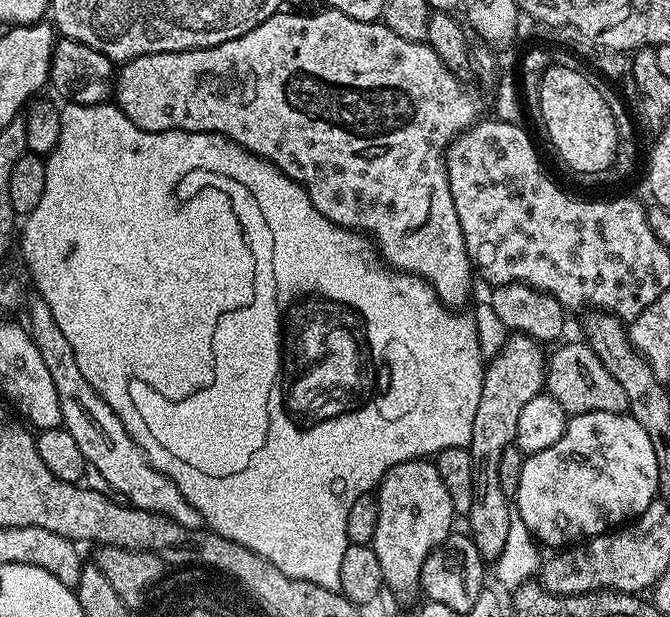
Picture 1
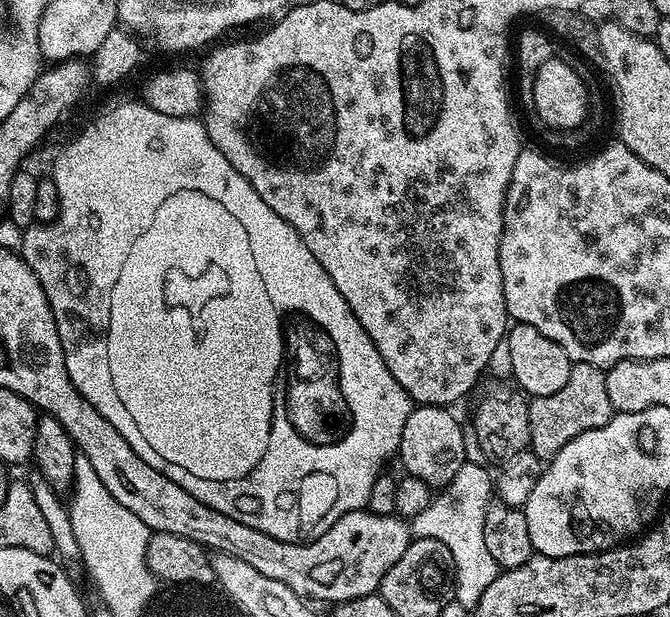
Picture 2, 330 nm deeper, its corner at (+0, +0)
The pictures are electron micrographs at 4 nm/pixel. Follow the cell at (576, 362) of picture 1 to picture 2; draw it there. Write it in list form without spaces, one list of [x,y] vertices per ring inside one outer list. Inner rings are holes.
[[[573,363],[570,378],[562,385],[562,390],[545,396],[533,396],[528,402],[530,414],[530,438],[532,439],[530,451],[541,462],[553,460],[578,434],[586,430],[594,430],[598,426],[606,426],[614,415],[610,402],[610,393],[606,390],[605,369],[593,364]]]

